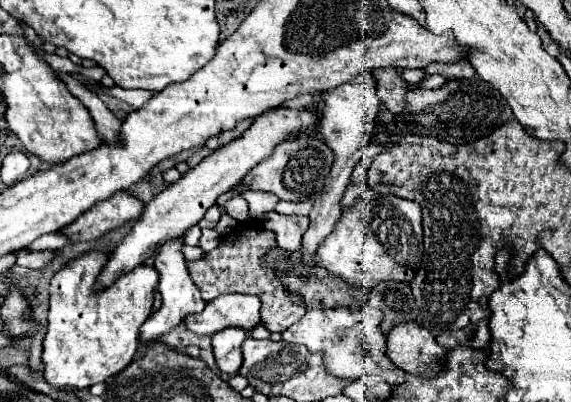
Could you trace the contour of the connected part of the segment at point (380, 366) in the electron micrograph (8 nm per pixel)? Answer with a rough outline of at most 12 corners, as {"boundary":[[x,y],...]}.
{"boundary":[[307,309],[281,337],[335,377],[391,377],[381,309]]}

